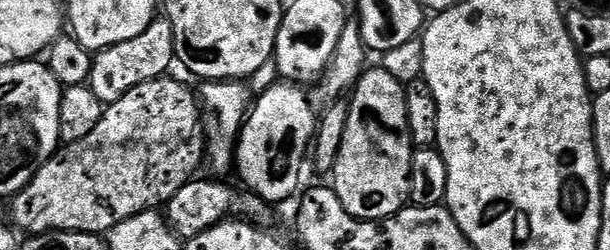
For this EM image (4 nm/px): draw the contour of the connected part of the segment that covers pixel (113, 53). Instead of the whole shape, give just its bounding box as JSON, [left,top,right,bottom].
[88,16,175,107]

